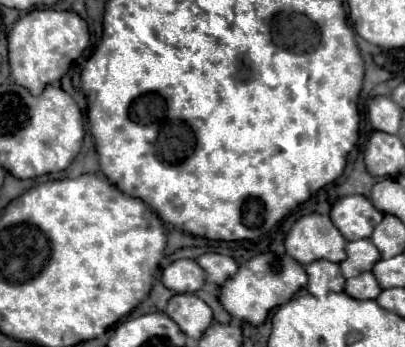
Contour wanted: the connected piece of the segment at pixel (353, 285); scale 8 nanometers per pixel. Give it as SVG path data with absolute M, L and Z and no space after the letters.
M363 272L363 274L347 280L345 292L353 298L367 300L367 298L377 298L381 294L381 288L379 288L379 284L371 272Z

